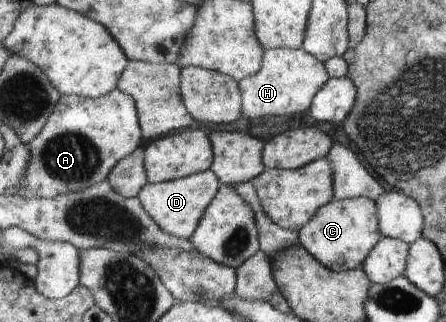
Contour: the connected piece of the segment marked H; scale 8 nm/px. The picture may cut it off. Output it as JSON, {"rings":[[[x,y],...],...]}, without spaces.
{"rings":[[[266,49],[262,68],[254,76],[241,80],[242,113],[255,119],[265,115],[295,115],[311,109],[317,92],[330,80],[326,65],[305,50]]]}

